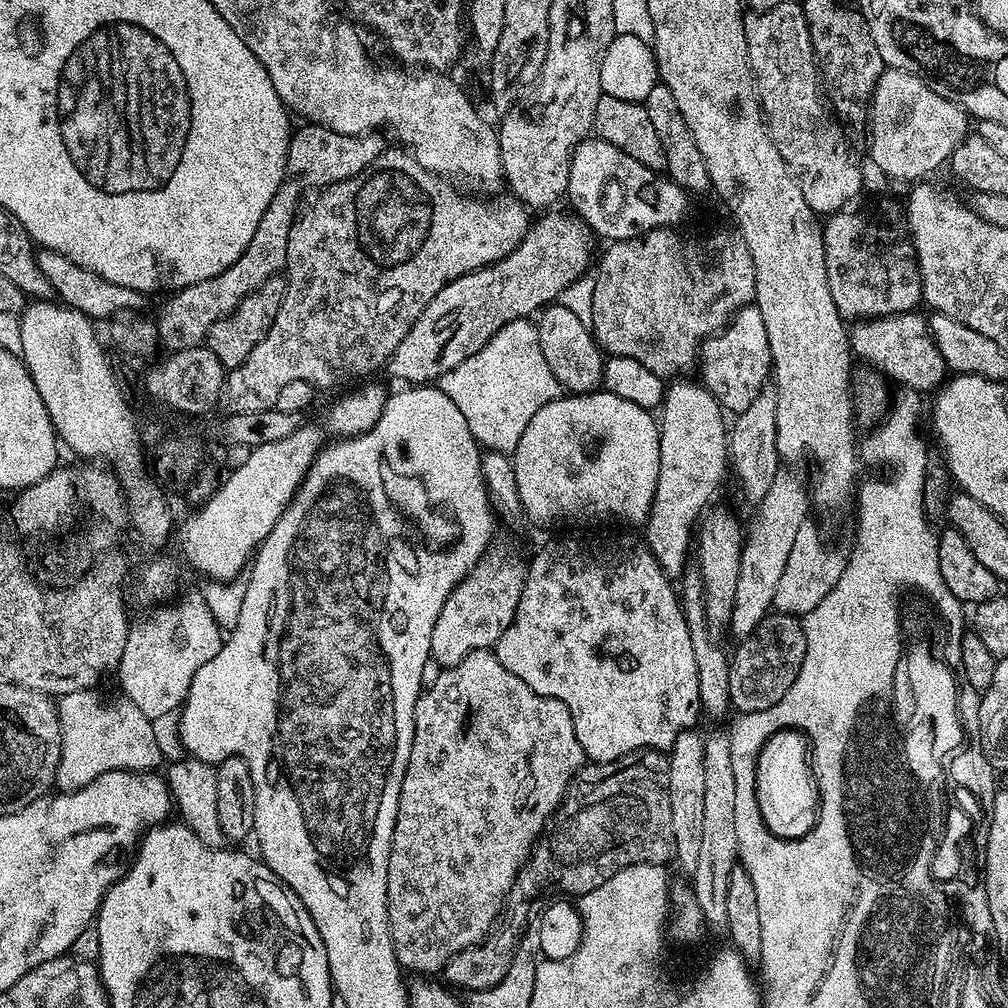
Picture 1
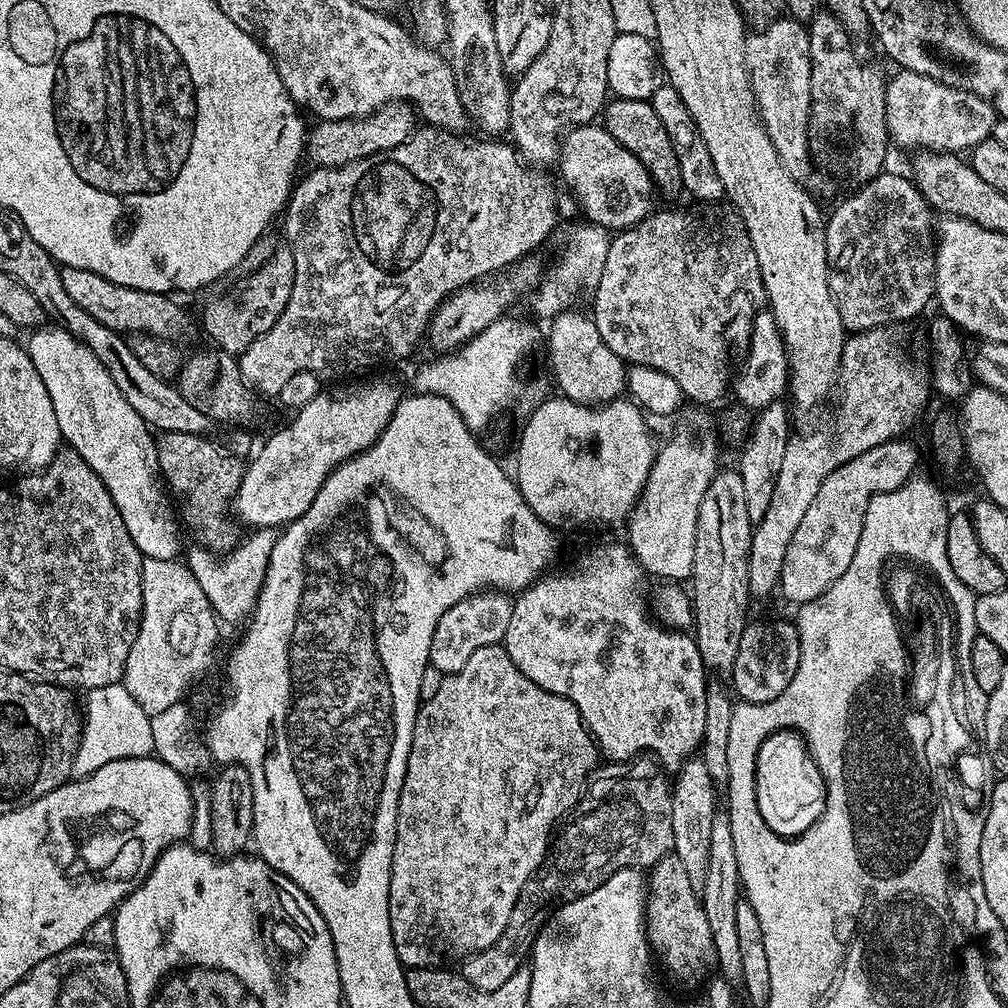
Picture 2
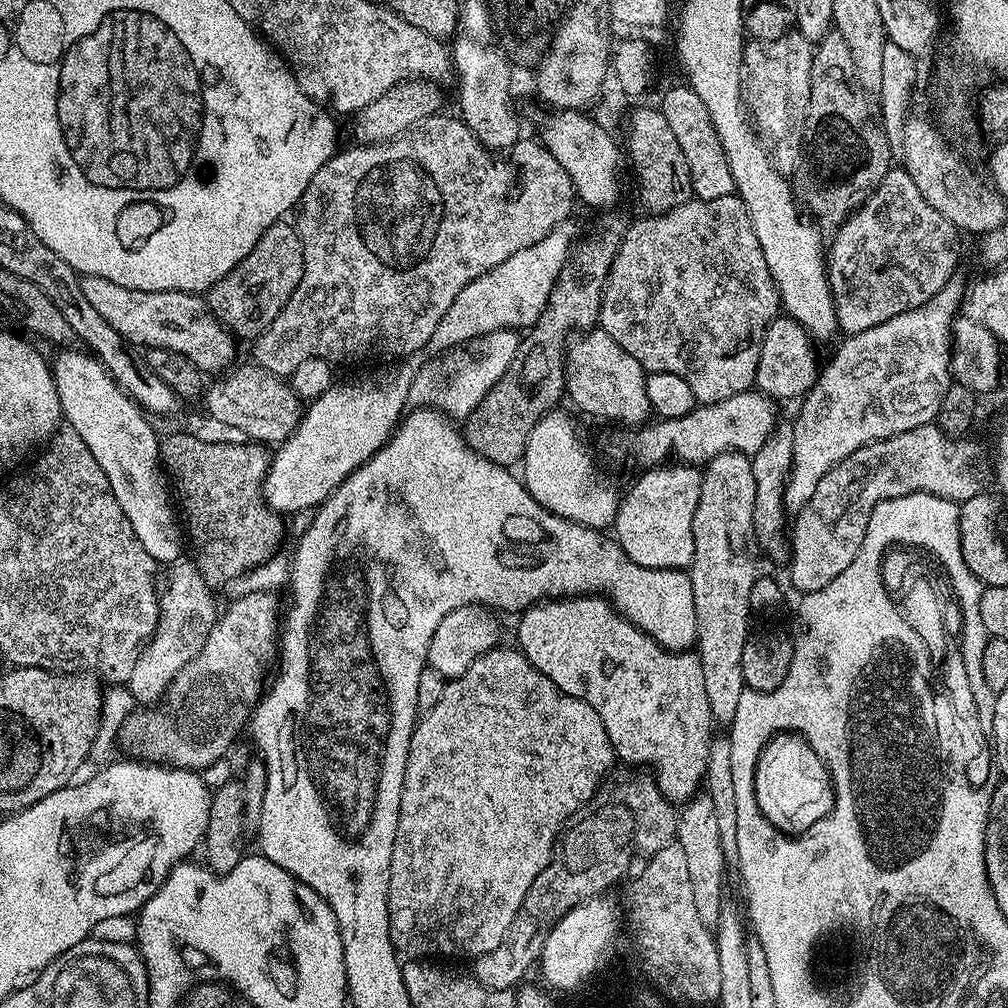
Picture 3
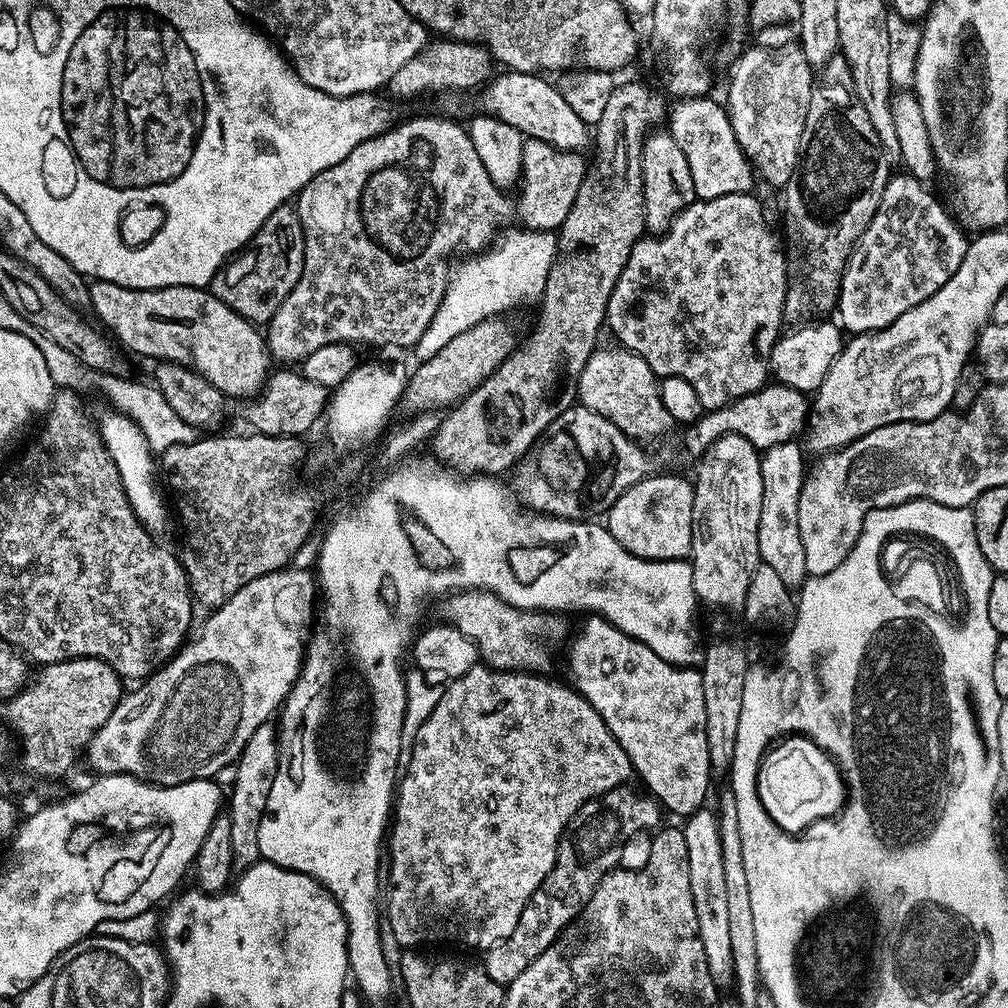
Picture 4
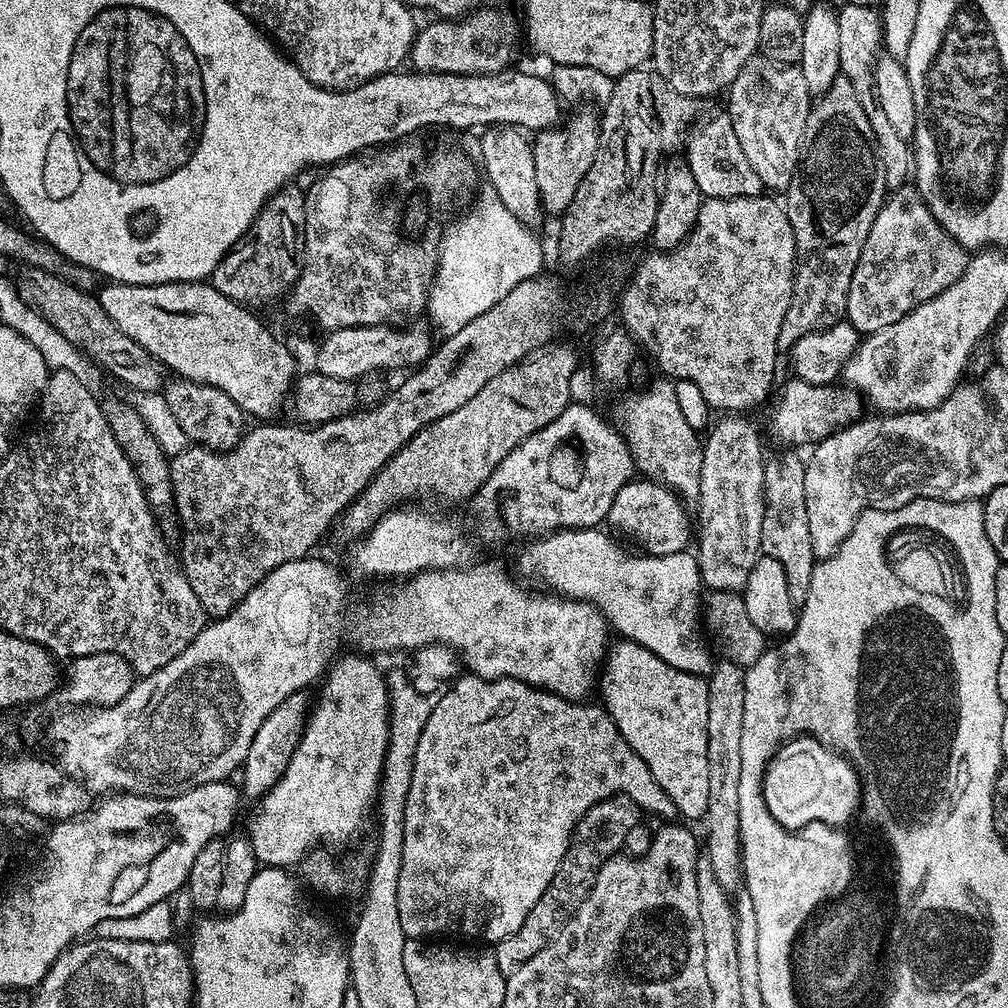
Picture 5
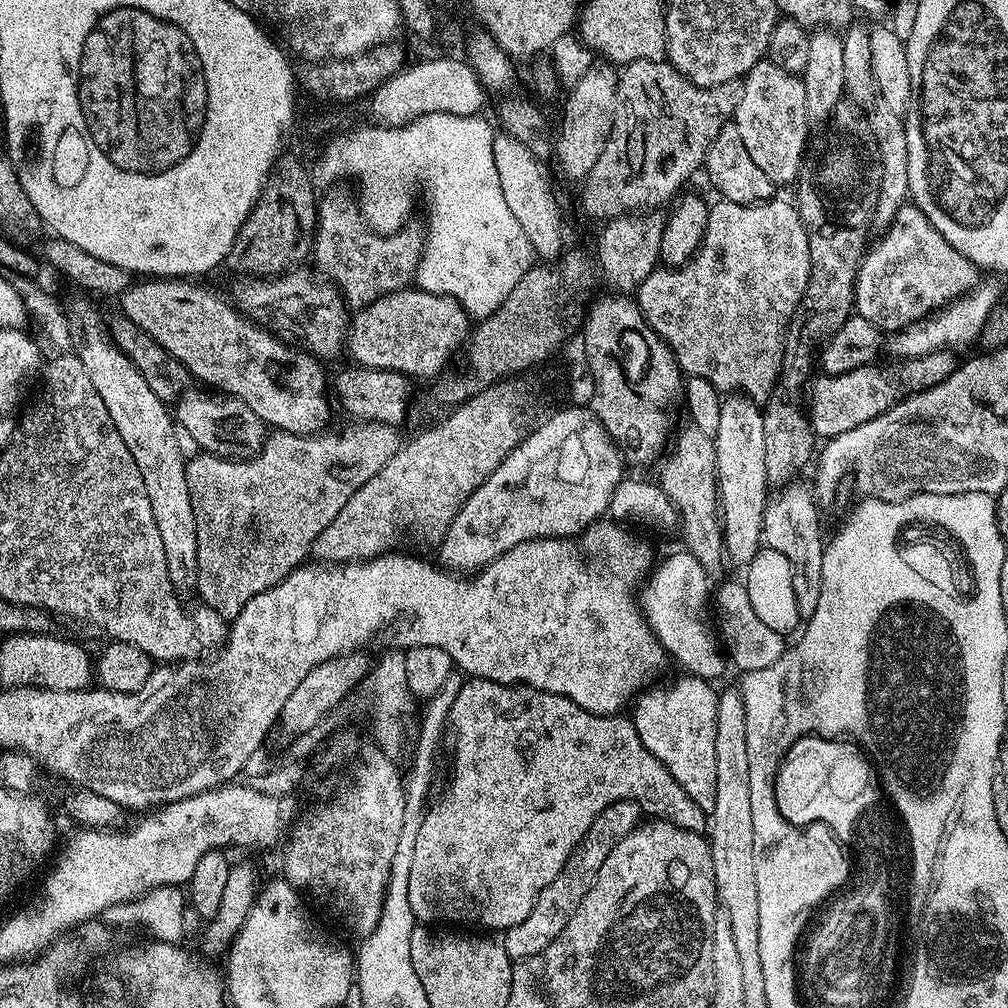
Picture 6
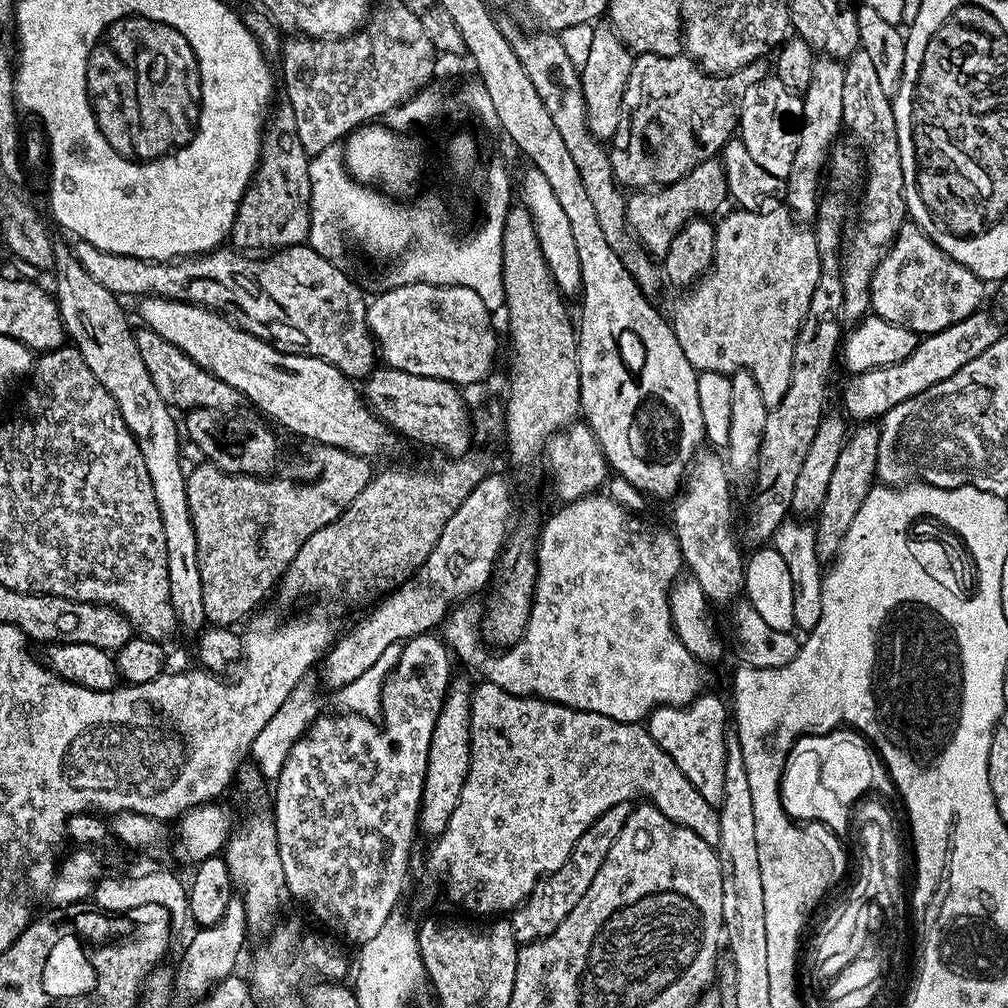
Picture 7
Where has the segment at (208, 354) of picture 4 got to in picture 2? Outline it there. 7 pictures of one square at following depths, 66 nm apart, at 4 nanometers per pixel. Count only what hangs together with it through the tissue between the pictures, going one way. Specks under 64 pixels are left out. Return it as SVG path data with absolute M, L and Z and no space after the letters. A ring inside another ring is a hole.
M61 267L60 277L66 294L70 294L74 303L82 306L82 310L86 310L90 318L98 318L102 326L110 326L115 332L157 336L163 340L180 342L192 328L192 320L188 317L187 310L182 305L175 304L171 295L118 286L118 282L110 282L110 278L94 274L94 270Z

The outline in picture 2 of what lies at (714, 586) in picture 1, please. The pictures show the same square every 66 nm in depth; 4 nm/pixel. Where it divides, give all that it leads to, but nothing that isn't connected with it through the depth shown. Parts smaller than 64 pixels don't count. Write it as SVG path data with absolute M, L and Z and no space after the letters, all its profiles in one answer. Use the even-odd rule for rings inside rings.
M717 471L698 509L690 577L694 639L709 673L731 673L748 615L748 559L754 522L746 514L746 489L739 471Z

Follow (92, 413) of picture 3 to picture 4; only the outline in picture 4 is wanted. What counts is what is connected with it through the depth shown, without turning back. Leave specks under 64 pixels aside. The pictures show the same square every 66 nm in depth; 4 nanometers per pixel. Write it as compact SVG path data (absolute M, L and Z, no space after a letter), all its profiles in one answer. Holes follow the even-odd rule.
M107 410L98 416L98 431L114 466L120 475L122 486L128 495L130 506L142 522L142 526L153 537L160 538L160 535L168 528L168 508L160 497L160 488L156 485L156 472L158 476L158 464L152 461L154 451L147 444L146 435L142 432L135 421L125 416L120 411Z

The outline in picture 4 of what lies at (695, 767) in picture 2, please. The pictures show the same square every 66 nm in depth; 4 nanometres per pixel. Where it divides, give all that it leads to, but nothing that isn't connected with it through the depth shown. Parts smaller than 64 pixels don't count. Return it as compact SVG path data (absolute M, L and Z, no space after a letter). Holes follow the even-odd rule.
M705 806L697 810L692 816L683 821L682 831L686 838L686 858L690 870L690 894L694 894L694 914L698 917L698 934L702 938L702 950L706 950L706 958L710 966L710 974L717 986L731 985L732 959L734 953L730 946L730 921L728 910L728 896L726 895L726 873L722 862L722 838L720 837L720 821L717 813Z

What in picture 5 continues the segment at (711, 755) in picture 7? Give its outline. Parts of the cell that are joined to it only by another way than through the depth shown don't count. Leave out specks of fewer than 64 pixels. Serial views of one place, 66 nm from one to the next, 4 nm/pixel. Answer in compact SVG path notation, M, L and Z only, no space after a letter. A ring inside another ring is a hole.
M620 638L617 641L616 645L613 643L607 649L602 661L602 671L598 676L598 692L600 688L600 696L604 699L602 701L603 707L606 709L608 717L618 726L622 738L626 738L626 742L630 742L630 746L636 751L638 758L642 758L642 762L646 762L646 766L650 766L650 774L654 774L654 780L658 782L658 786L662 786L662 790L666 790L666 794L670 794L670 800L674 802L677 813L681 817L684 815L685 818L683 817L683 819L685 821L703 821L708 815L708 807L710 806L710 766L706 759L706 702L708 701L708 681L703 676L686 674L682 670L678 670L674 666L662 662L662 658L658 658L653 652L646 650L640 644L635 644L633 640Z

